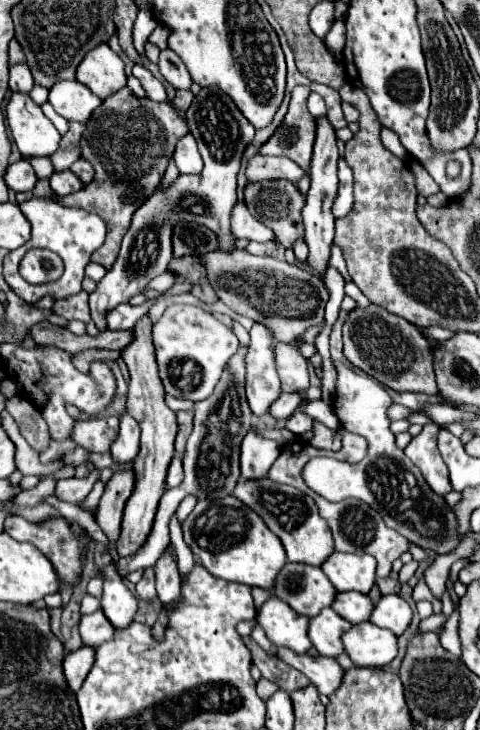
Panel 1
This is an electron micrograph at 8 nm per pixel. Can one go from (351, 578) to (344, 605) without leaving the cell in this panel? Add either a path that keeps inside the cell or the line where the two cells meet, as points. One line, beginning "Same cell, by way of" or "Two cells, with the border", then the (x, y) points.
Two cells, with the border (337, 592), (358, 591), (362, 594), (367, 594)

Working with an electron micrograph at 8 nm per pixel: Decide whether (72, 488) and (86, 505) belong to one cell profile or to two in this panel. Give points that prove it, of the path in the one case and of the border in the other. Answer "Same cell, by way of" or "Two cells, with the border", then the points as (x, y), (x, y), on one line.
Two cells, with the border (80, 505), (88, 496), (88, 494), (90, 494), (90, 492), (93, 489), (93, 486), (99, 479)

